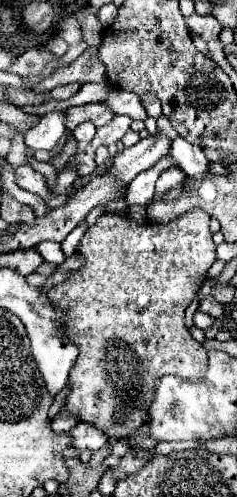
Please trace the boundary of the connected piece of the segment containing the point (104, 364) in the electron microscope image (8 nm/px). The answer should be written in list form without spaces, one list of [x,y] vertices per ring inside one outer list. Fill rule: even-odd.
[[[201,208],[197,210],[189,210],[185,214],[181,214],[181,218],[177,220],[171,220],[171,222],[165,222],[165,224],[155,224],[155,222],[149,222],[149,220],[143,220],[143,222],[137,222],[133,218],[129,218],[127,212],[105,212],[97,218],[97,224],[87,228],[87,232],[83,234],[79,246],[75,248],[75,254],[81,256],[85,262],[79,270],[71,272],[71,276],[67,280],[63,280],[61,284],[53,286],[49,290],[49,302],[59,308],[63,312],[63,334],[79,348],[79,356],[77,356],[77,362],[75,366],[71,368],[69,372],[69,394],[65,398],[65,404],[63,408],[59,410],[59,414],[69,414],[69,416],[75,416],[79,422],[87,422],[87,424],[93,424],[97,430],[101,430],[109,440],[125,440],[131,448],[135,446],[135,440],[137,436],[141,434],[141,428],[147,424],[149,420],[149,406],[153,402],[153,394],[157,390],[157,384],[161,380],[161,376],[165,374],[173,374],[173,376],[179,376],[179,378],[185,378],[187,382],[199,382],[205,372],[207,372],[207,350],[197,342],[193,340],[191,332],[185,328],[185,308],[193,302],[197,290],[201,288],[203,280],[207,278],[207,270],[211,268],[211,264],[215,262],[215,244],[211,240],[211,230],[209,230],[209,220],[211,216],[205,214]]]

